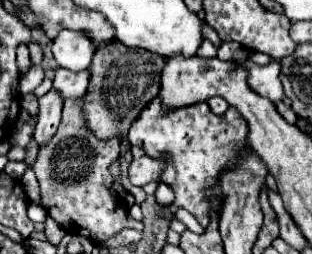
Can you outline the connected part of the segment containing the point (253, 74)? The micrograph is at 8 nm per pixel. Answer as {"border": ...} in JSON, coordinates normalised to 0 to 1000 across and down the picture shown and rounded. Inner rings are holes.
{"border":[[[801,232],[763,248],[795,280],[795,335],[814,350],[827,374],[865,390],[865,398],[897,398],[910,382],[904,327],[897,327],[897,248],[872,240],[859,256],[827,256],[808,248]]]}

